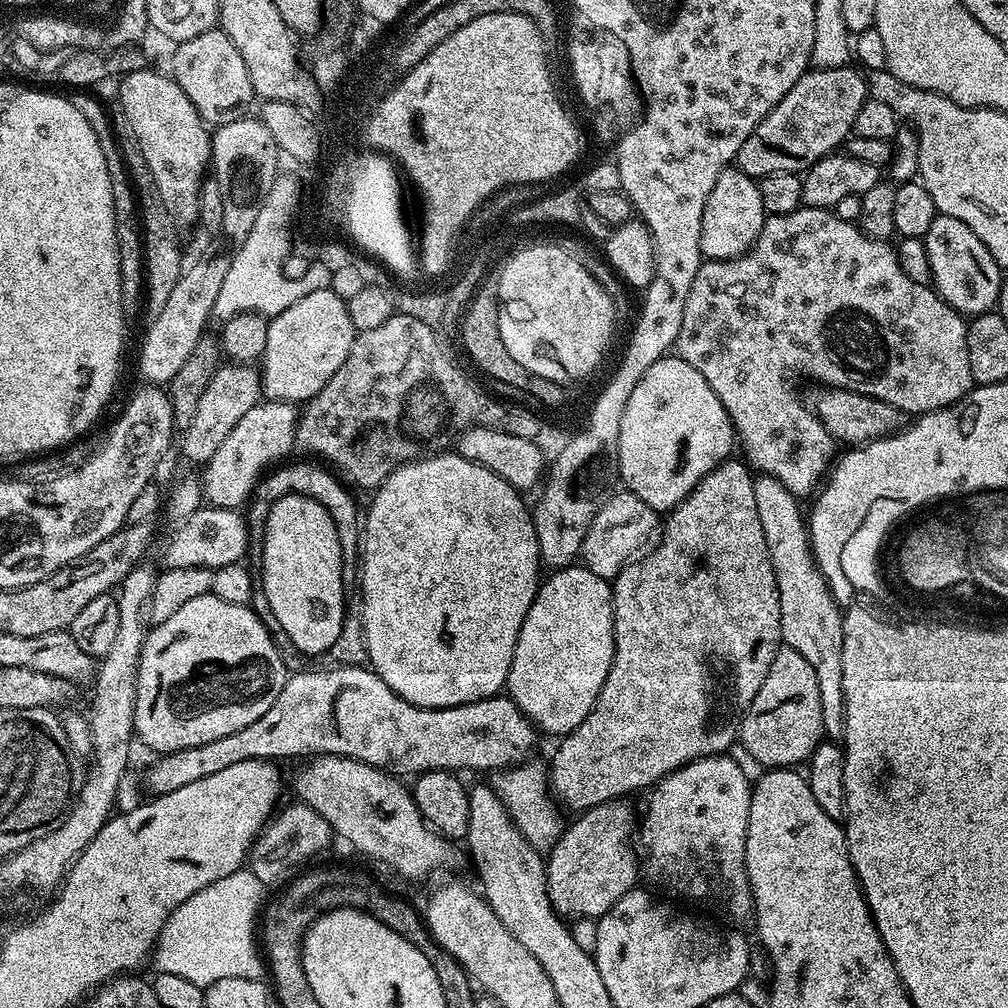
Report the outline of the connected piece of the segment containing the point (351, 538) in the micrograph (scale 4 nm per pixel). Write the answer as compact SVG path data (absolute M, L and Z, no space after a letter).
M320 462L304 463L308 464L292 464L289 468L277 467L272 472L276 480L270 480L265 475L257 483L254 490L259 492L260 496L277 496L277 498L283 496L309 496L317 500L322 506L326 506L330 518L334 518L334 526L340 535L340 545L344 551L344 575L348 578L359 577L360 561L362 559L361 509L360 512L356 509L356 500L351 496L353 493L350 491L349 485L345 484L335 471L329 470Z

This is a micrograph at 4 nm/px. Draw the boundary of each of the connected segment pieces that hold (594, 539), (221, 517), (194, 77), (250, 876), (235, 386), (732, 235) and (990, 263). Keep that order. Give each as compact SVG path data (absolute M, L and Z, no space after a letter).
M613 491L601 503L600 509L596 511L596 517L590 522L584 545L580 548L583 567L589 568L591 572L598 574L603 580L609 582L615 580L616 575L625 566L632 563L637 553L645 547L643 544L652 535L655 537L658 532L658 520L656 524L658 513L656 509L646 506L646 502L642 502L642 498L638 498L630 491L619 491Z
M201 506L182 530L174 530L164 544L164 564L170 568L211 568L239 564L250 548L250 524L235 508Z
M219 26L206 30L206 34L198 34L198 38L179 41L173 48L176 49L172 52L170 75L182 86L182 94L190 98L205 125L229 124L247 113L244 111L248 103L254 100L250 74L246 62L242 62L242 54L238 54L234 42L230 42Z
M241 870L226 878L218 878L218 882L210 882L210 886L186 898L186 902L170 914L156 939L150 957L151 963L156 963L155 971L178 974L201 986L218 982L218 978L261 979L266 968L258 951L257 933L255 936L252 931L258 928L264 892L265 885L251 870Z
M228 362L218 367L200 397L192 423L183 433L183 456L197 466L207 463L218 447L222 446L223 439L229 436L238 420L241 420L250 408L258 405L261 398L260 372L257 367L244 362Z
M735 166L723 168L714 182L714 190L706 198L706 206L702 210L702 234L700 235L701 257L710 260L732 260L751 248L758 238L766 219L766 213L762 206L762 194L759 183L753 177L747 176L744 171Z
M938 214L934 222L930 222L930 230L922 239L932 271L931 287L954 311L971 318L982 312L991 312L997 307L1002 269L994 254L982 246L982 238L978 238L978 234L974 234L966 222Z

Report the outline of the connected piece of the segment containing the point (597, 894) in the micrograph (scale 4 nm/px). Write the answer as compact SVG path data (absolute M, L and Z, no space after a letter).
M624 798L611 800L577 815L576 821L563 829L556 845L547 853L548 893L561 917L599 918L612 909L614 902L637 887L642 864L633 844L634 816L632 820L628 802Z

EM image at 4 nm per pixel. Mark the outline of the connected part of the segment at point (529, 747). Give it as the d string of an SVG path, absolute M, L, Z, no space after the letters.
M332 666L336 668L328 668L325 672L304 672L305 670L296 670L289 675L282 686L282 694L278 694L278 698L274 698L274 706L270 706L270 710L266 710L266 714L262 714L262 718L258 718L258 722L250 722L250 726L242 726L242 730L238 730L234 734L226 734L226 738L214 738L214 742L206 742L202 746L190 746L186 750L178 750L177 752L165 752L159 757L160 764L156 764L148 773L145 774L144 780L148 783L148 788L152 791L153 797L165 796L170 794L170 790L179 790L181 786L190 786L190 782L198 782L198 778L206 778L210 774L218 774L218 770L226 770L226 766L234 766L234 762L246 762L247 760L271 760L273 762L281 762L287 756L304 756L300 758L311 758L314 756L345 756L351 760L361 760L364 764L369 764L375 768L381 768L384 772L390 772L397 778L412 778L422 772L438 772L441 770L460 770L456 768L465 768L468 772L492 772L497 770L507 770L514 768L518 764L527 764L533 759L532 751L536 748L537 729L531 720L522 714L522 710L507 695L497 694L479 700L478 702L470 702L462 706L454 706L453 708L419 708L410 702L406 702L398 694L394 694L394 690L390 690L390 686L386 686L386 682L382 682L382 678L378 678L378 674L372 671L371 667L356 668L360 666Z

